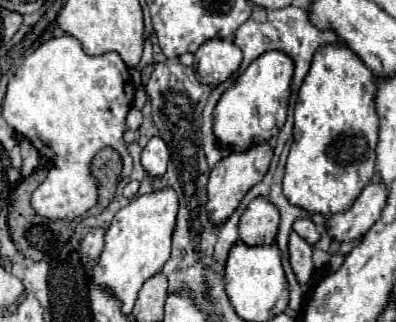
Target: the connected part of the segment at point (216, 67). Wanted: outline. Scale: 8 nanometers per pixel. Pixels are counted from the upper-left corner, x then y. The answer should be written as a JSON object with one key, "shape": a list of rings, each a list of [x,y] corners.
{"shape":[[[210,39],[194,53],[194,67],[200,81],[218,85],[238,71],[242,63],[240,47],[232,39]]]}

